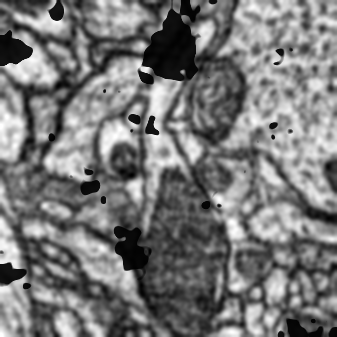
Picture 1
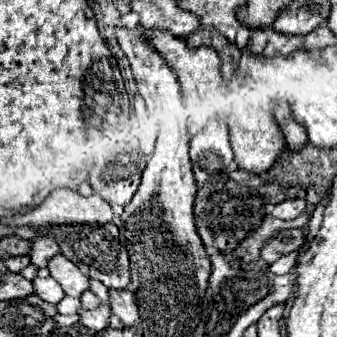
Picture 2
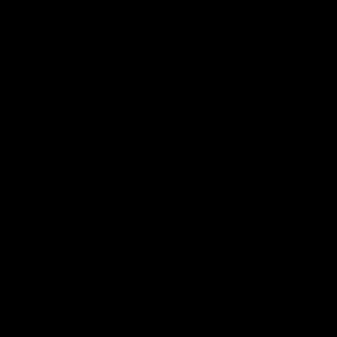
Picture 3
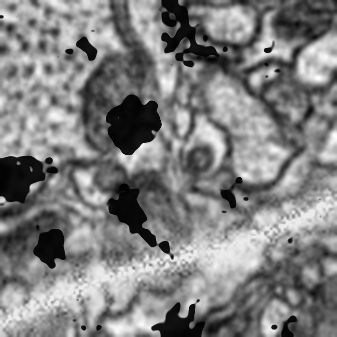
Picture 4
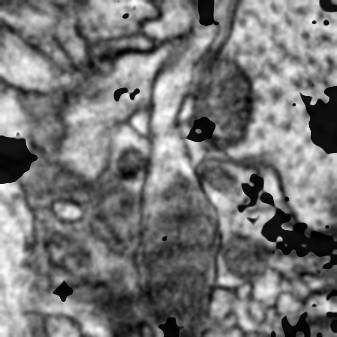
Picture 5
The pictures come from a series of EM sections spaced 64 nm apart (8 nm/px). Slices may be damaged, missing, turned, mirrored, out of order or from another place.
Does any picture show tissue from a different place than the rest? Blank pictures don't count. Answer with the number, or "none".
none

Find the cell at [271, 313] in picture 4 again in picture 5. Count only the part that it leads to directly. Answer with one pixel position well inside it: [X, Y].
[65, 336]

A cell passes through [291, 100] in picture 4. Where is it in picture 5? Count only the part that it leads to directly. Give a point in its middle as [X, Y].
[50, 129]

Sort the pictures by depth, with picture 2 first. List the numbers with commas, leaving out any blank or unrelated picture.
2, 5, 1, 4

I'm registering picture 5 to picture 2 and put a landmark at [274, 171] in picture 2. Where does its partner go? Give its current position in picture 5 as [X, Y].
[76, 176]

